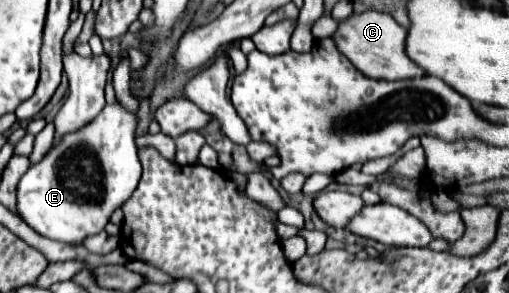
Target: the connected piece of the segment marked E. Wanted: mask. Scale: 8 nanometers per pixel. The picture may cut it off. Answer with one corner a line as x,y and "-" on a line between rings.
107,104
93,124
67,134
59,146
51,148
47,156
39,164
31,166
19,182
17,208
21,218
41,236
63,244
83,244
87,236
99,234
107,226
111,214
131,198
131,192
135,192
141,178
141,164
135,146
135,118
137,116
121,104

